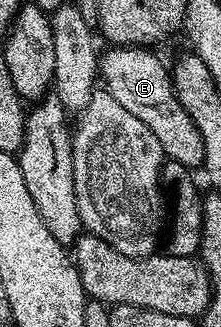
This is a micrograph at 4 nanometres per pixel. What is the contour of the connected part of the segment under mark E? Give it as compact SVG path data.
M114 45L106 50L99 57L99 77L104 92L111 94L126 111L131 111L135 119L147 126L147 131L159 139L159 147L168 160L183 163L191 171L200 170L205 164L203 139L195 123L191 123L187 111L183 111L183 103L179 103L175 95L173 78L167 65L149 47Z

